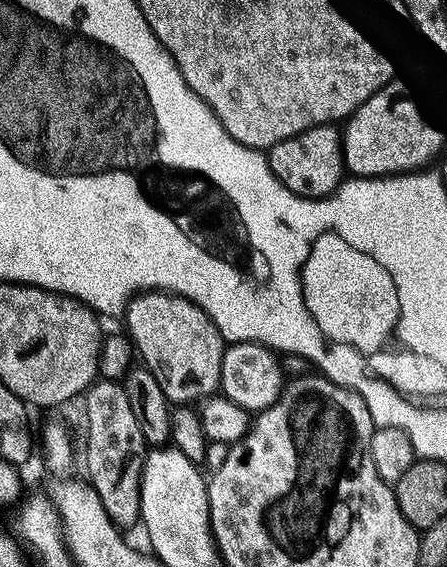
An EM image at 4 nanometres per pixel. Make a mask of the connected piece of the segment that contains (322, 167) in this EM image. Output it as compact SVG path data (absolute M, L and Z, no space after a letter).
M335 124L314 126L289 140L281 140L271 147L269 161L277 180L281 180L281 184L288 186L294 194L302 198L318 198L321 194L319 186L334 188L345 178L340 127Z

